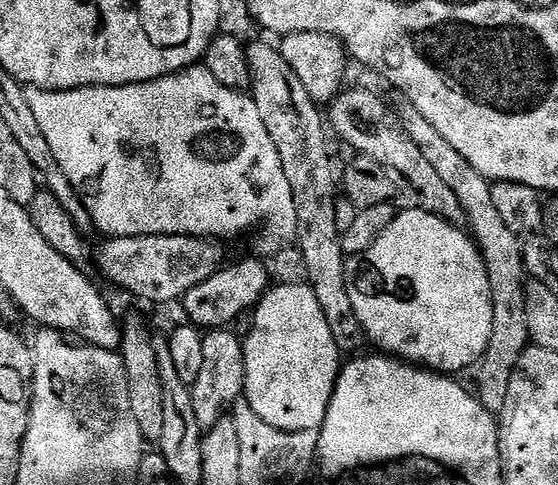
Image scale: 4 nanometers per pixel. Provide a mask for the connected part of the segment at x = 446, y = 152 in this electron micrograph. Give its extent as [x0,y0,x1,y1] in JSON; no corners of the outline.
[395,100,531,415]

